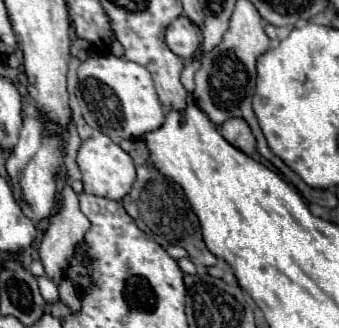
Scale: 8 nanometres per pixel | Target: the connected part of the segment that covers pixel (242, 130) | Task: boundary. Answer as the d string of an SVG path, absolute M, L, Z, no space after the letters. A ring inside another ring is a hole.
M231 117L221 125L221 135L235 145L237 149L243 149L247 155L255 153L255 135L251 133L249 125L241 117Z

